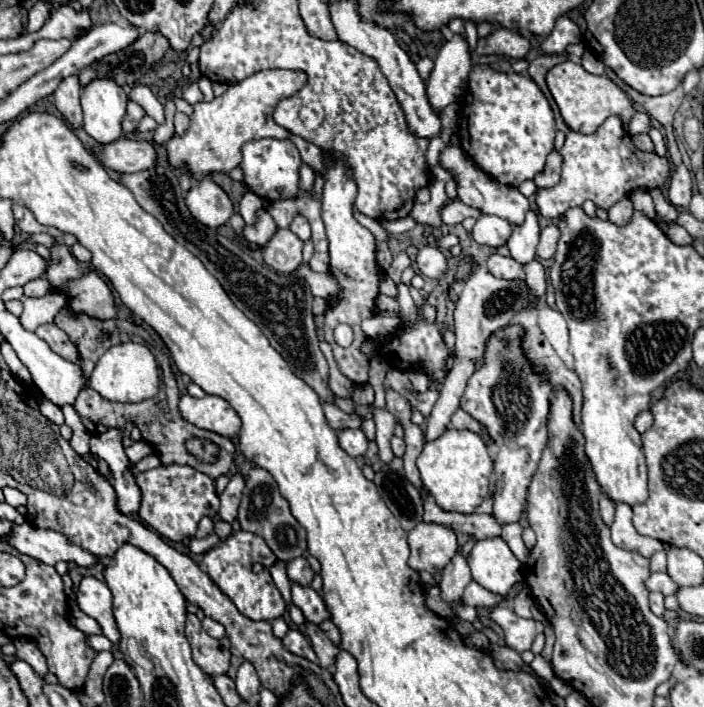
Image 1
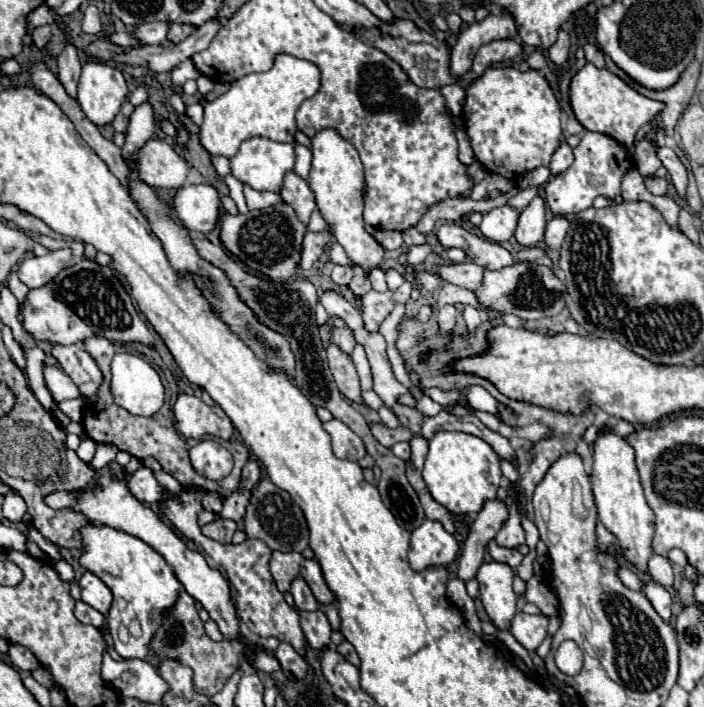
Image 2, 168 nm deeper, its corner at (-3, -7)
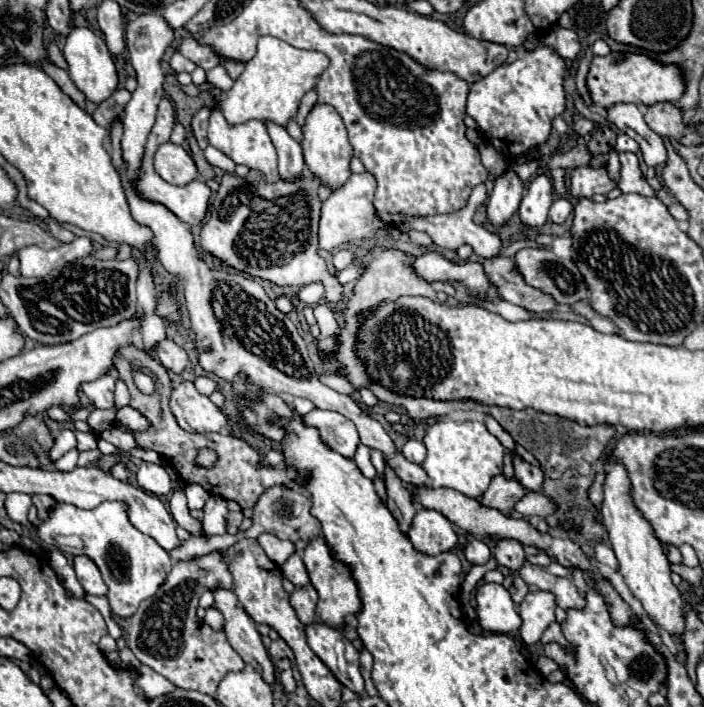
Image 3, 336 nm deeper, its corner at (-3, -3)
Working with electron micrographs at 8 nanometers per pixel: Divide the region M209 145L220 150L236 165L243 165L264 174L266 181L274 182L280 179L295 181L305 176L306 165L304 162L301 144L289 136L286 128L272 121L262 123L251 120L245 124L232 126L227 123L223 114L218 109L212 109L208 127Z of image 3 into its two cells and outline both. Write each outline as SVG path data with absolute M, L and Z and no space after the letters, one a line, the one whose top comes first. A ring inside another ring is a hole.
M212 109L209 117L208 140L209 145L220 150L224 156L231 158L236 165L247 166L250 170L261 172L268 182L280 180L277 151L261 121L251 120L245 124L232 126L227 123L220 110Z
M272 121L264 123L270 140L278 155L278 173L284 181L295 181L305 176L306 165L304 162L301 144L289 136L286 128Z

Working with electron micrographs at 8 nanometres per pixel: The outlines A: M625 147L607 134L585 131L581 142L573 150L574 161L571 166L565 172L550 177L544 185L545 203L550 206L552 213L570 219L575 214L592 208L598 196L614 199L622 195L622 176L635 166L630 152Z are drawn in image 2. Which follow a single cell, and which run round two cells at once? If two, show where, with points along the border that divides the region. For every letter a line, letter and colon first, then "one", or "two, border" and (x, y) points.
A: one

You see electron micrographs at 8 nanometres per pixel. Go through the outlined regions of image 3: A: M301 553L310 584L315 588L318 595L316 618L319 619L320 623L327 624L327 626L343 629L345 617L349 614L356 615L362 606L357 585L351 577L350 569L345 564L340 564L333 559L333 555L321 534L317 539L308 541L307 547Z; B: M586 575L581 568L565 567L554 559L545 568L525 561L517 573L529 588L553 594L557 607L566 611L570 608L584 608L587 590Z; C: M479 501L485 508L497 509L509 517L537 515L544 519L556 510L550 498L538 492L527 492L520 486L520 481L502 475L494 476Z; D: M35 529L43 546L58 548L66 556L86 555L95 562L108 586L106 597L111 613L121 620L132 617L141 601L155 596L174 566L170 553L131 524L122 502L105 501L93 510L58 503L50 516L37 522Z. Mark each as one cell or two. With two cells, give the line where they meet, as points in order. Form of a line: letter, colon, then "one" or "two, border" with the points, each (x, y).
A: one
B: one
C: two, border (527, 492), (514, 504), (515, 513)
D: one

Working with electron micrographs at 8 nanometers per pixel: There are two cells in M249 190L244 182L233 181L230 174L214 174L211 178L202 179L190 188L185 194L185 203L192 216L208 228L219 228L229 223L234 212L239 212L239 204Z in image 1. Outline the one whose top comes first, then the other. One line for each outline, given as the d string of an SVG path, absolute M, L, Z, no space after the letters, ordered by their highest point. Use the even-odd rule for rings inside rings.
M214 174L211 175L211 179L216 181L224 189L224 192L230 197L232 204L235 205L235 212L239 212L240 201L243 195L249 190L244 182L233 181L230 178L230 174Z
M211 178L202 179L185 194L185 203L192 216L208 228L219 228L229 223L235 205L224 189Z

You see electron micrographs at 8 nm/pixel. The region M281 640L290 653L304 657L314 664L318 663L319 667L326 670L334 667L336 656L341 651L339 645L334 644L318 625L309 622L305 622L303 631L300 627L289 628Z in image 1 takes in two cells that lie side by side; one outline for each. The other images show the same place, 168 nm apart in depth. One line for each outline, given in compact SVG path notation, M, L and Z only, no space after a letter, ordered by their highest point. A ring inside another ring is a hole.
M305 622L303 631L310 644L312 644L319 667L326 670L332 669L334 662L336 662L336 656L341 651L339 645L334 644L318 625Z
M296 627L295 629L289 628L286 636L281 640L284 648L288 649L290 653L304 657L314 664L318 663L312 644L310 644L309 639L307 639L307 636L305 636L304 631L300 627Z

